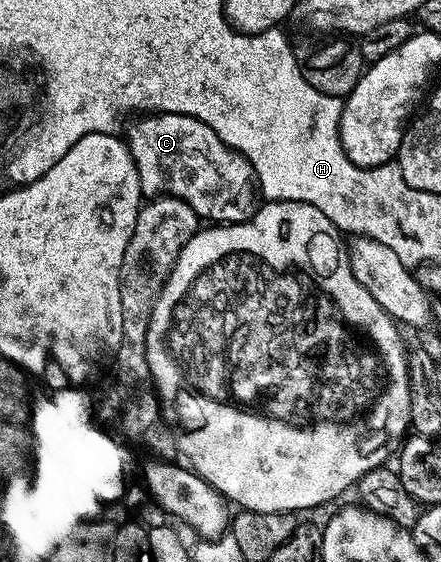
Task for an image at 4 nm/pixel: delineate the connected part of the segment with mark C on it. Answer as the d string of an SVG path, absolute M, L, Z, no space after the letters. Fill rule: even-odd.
M153 113L141 115L129 125L123 136L127 152L137 168L141 192L145 195L168 195L186 201L198 218L209 223L236 223L247 221L255 212L255 178L253 169L241 153L234 152L211 131L211 127L199 119L178 113Z

